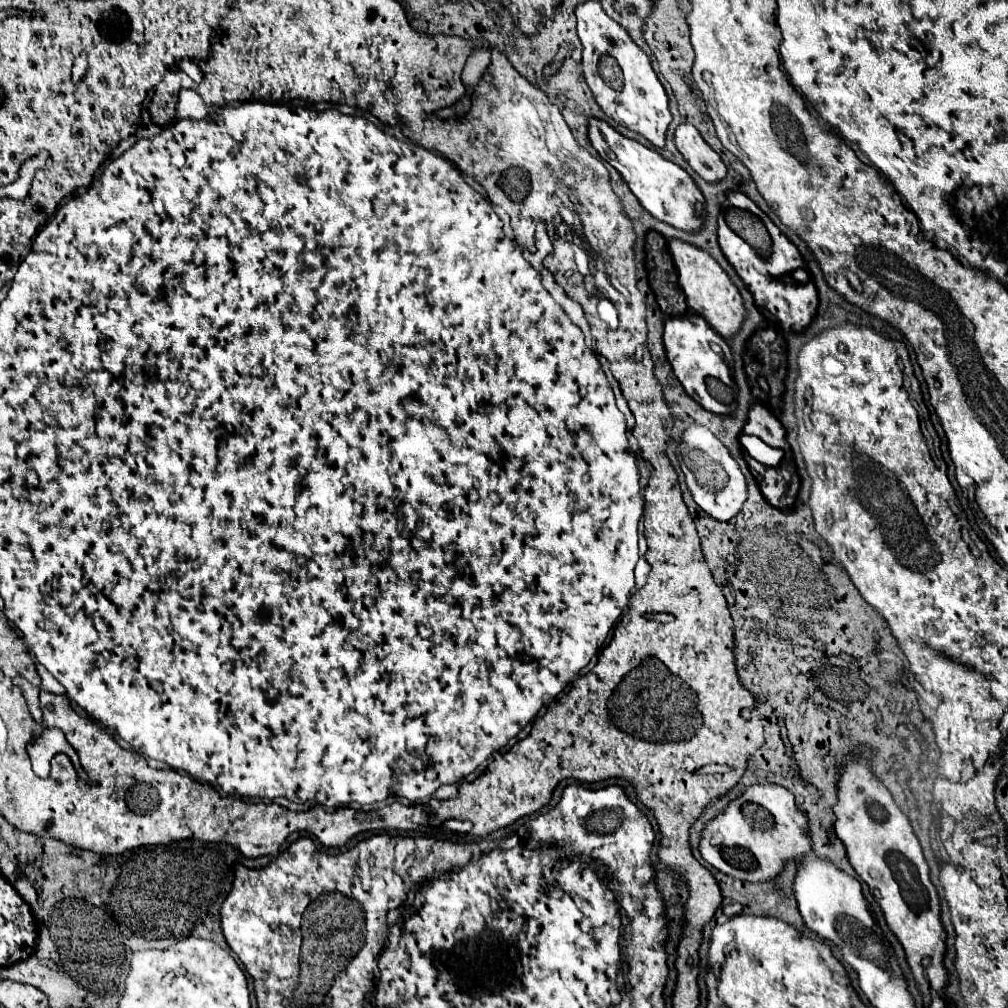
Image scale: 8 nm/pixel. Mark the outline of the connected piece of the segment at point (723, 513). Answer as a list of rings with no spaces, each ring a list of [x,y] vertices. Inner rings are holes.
[[[691,425],[685,433],[683,433],[683,443],[679,445],[677,457],[681,463],[681,471],[685,473],[685,481],[687,487],[693,495],[693,501],[713,519],[717,521],[729,521],[733,519],[745,499],[747,499],[747,483],[745,477],[737,465],[737,461],[731,457],[731,453],[727,451],[727,447],[705,427],[701,425]]]

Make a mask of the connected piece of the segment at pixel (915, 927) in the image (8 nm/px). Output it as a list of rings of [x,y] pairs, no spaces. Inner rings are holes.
[[[865,757],[853,759],[845,765],[839,779],[837,795],[839,801],[835,805],[835,833],[843,841],[855,873],[869,885],[871,893],[877,891],[881,895],[877,903],[887,919],[889,929],[897,935],[899,943],[903,945],[907,963],[927,1003],[931,991],[943,991],[943,985],[947,985],[949,981],[949,973],[943,965],[947,933],[939,919],[939,897],[935,885],[929,879],[929,865],[925,863],[921,845],[911,829],[909,819],[895,805],[891,793],[875,779]],[[871,805],[879,805],[881,809],[885,809],[887,819],[875,821],[869,813]],[[873,869],[877,869],[883,875],[883,881],[877,881],[869,875]],[[905,903],[915,903],[917,913],[913,913],[911,907]]]

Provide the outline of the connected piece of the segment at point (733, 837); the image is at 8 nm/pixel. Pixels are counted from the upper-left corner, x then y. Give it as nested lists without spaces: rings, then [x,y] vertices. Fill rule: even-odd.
[[[753,785],[739,799],[731,801],[725,813],[717,815],[711,823],[707,823],[707,827],[703,829],[699,851],[703,859],[709,865],[713,865],[717,871],[739,881],[763,883],[763,881],[773,881],[775,877],[779,877],[779,873],[789,861],[801,861],[811,851],[811,841],[807,831],[809,831],[809,819],[797,807],[795,795],[789,789],[779,785]]]

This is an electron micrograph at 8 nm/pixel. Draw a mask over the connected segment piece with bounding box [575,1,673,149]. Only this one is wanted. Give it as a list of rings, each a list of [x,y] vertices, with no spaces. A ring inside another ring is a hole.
[[[597,1],[581,3],[575,9],[575,13],[577,13],[577,35],[583,43],[583,75],[585,75],[589,89],[593,91],[597,105],[617,125],[623,125],[623,127],[643,135],[651,145],[655,145],[657,149],[663,149],[665,133],[667,133],[667,127],[673,117],[669,111],[669,97],[665,93],[665,87],[657,79],[649,57],[643,53],[641,47],[635,45],[635,41],[629,37],[629,33],[625,33],[625,29],[621,29],[621,25],[617,25],[617,21],[613,21],[601,9],[601,5]],[[605,55],[613,57],[623,71],[625,85],[621,91],[613,91],[601,79],[601,75],[597,71],[597,65],[599,65],[601,57],[605,57]]]

